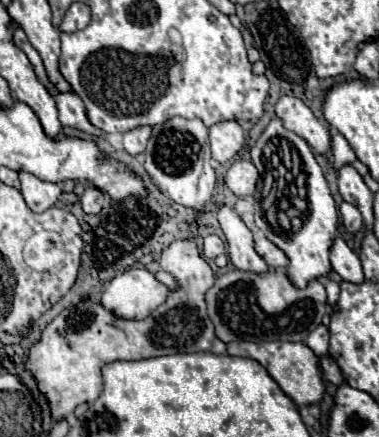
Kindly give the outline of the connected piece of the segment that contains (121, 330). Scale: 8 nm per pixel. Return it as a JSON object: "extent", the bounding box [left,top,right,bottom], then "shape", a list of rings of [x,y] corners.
{"extent":[25,239,215,421],"shape":[[[193,239],[175,241],[161,253],[161,267],[163,271],[171,273],[179,283],[181,289],[173,291],[169,299],[157,307],[149,317],[141,321],[125,321],[119,319],[115,313],[107,311],[99,301],[95,299],[81,299],[77,305],[63,309],[41,333],[41,339],[35,341],[27,353],[25,367],[37,381],[39,391],[49,403],[51,415],[55,421],[65,419],[75,411],[77,405],[95,401],[103,389],[103,365],[113,361],[139,361],[139,359],[151,359],[151,357],[163,357],[163,355],[175,355],[175,353],[197,353],[197,351],[209,351],[211,341],[215,339],[213,323],[207,317],[205,311],[205,291],[213,285],[213,271],[207,265],[207,261],[201,257],[197,245]]]}

